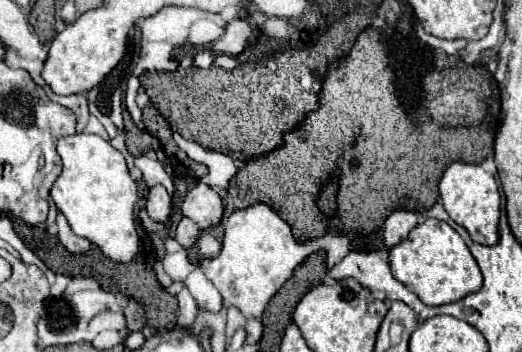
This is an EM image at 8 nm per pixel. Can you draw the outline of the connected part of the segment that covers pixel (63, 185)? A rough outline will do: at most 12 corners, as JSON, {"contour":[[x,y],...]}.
{"contour":[[60,137],[50,191],[78,237],[112,261],[138,253],[138,185],[124,155]]}

